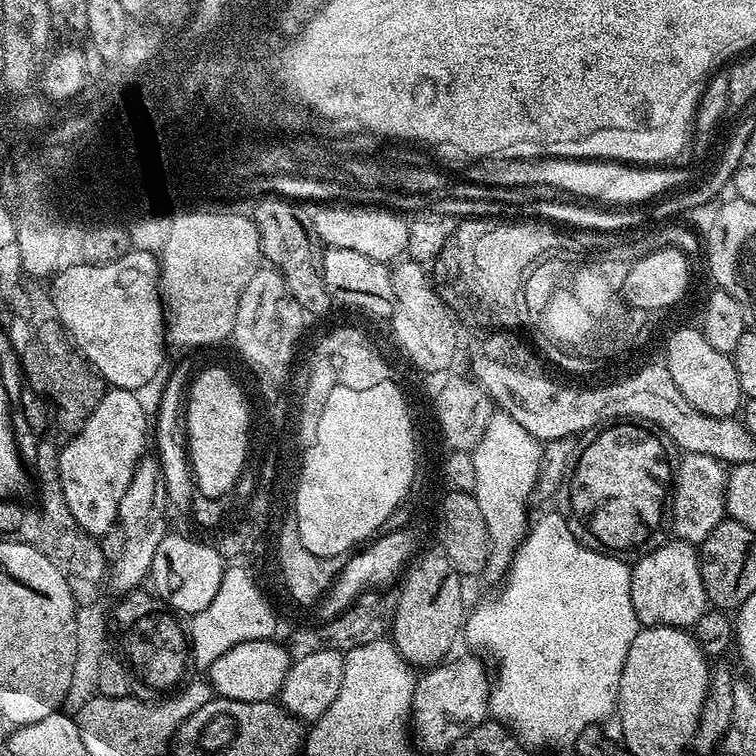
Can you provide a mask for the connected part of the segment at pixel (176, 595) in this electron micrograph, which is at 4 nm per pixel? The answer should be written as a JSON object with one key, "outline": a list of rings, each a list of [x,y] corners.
{"outline":[[[165,534],[158,542],[158,551],[154,553],[154,562],[150,573],[155,595],[163,600],[177,614],[195,614],[206,610],[214,594],[218,594],[218,582],[222,582],[225,562],[217,549],[200,540],[191,540],[188,536]]]}

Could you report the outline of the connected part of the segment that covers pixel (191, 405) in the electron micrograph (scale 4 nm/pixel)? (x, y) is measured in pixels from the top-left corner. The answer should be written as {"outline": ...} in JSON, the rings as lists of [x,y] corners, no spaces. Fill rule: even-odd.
{"outline":[[[205,367],[200,373],[195,373],[190,387],[186,392],[186,447],[188,450],[188,459],[192,466],[194,477],[194,488],[199,495],[206,492],[224,492],[228,484],[232,484],[232,476],[236,476],[236,468],[240,468],[240,459],[244,457],[244,399],[240,397],[240,392],[236,391],[236,384],[233,380],[228,380],[228,376],[220,371],[211,371]]]}

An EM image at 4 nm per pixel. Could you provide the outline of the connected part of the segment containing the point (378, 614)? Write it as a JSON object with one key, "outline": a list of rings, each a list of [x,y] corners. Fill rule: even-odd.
{"outline":[[[367,590],[360,593],[355,601],[344,612],[332,620],[325,620],[318,627],[296,628],[286,639],[289,656],[293,660],[306,658],[306,654],[314,654],[317,650],[347,650],[366,646],[366,642],[378,642],[391,633],[392,623],[395,622],[397,597],[387,596],[384,592]]]}

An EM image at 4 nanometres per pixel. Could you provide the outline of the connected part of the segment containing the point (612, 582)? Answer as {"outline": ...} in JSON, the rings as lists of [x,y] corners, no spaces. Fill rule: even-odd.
{"outline":[[[548,512],[545,516],[535,517],[534,523],[529,527],[528,534],[525,536],[523,543],[520,544],[519,548],[516,549],[516,554],[512,558],[512,563],[509,564],[506,575],[503,577],[504,585],[500,588],[500,593],[497,594],[496,600],[488,600],[485,602],[481,608],[476,608],[467,613],[466,623],[462,629],[463,639],[468,639],[468,644],[473,653],[476,654],[484,654],[480,652],[489,652],[492,655],[492,660],[496,663],[496,676],[494,672],[494,679],[490,684],[490,691],[488,694],[488,706],[491,712],[491,715],[495,717],[499,723],[503,724],[505,728],[508,729],[509,732],[512,733],[513,736],[516,737],[517,740],[520,741],[521,745],[527,746],[529,749],[532,748],[544,748],[547,744],[568,744],[571,745],[573,741],[577,739],[577,736],[580,733],[591,729],[593,726],[599,725],[599,720],[604,720],[608,715],[615,713],[617,711],[616,707],[616,699],[618,698],[618,686],[622,682],[622,666],[626,666],[626,654],[630,650],[630,642],[634,642],[634,638],[636,637],[637,632],[640,631],[642,625],[640,620],[634,614],[634,602],[630,602],[630,582],[632,581],[632,569],[629,567],[625,561],[621,560],[619,556],[607,556],[606,554],[602,554],[601,552],[595,552],[594,550],[590,550],[586,546],[582,546],[576,541],[574,538],[574,534],[570,534],[570,526],[568,525],[567,519],[563,515],[561,517],[556,512]]]}

